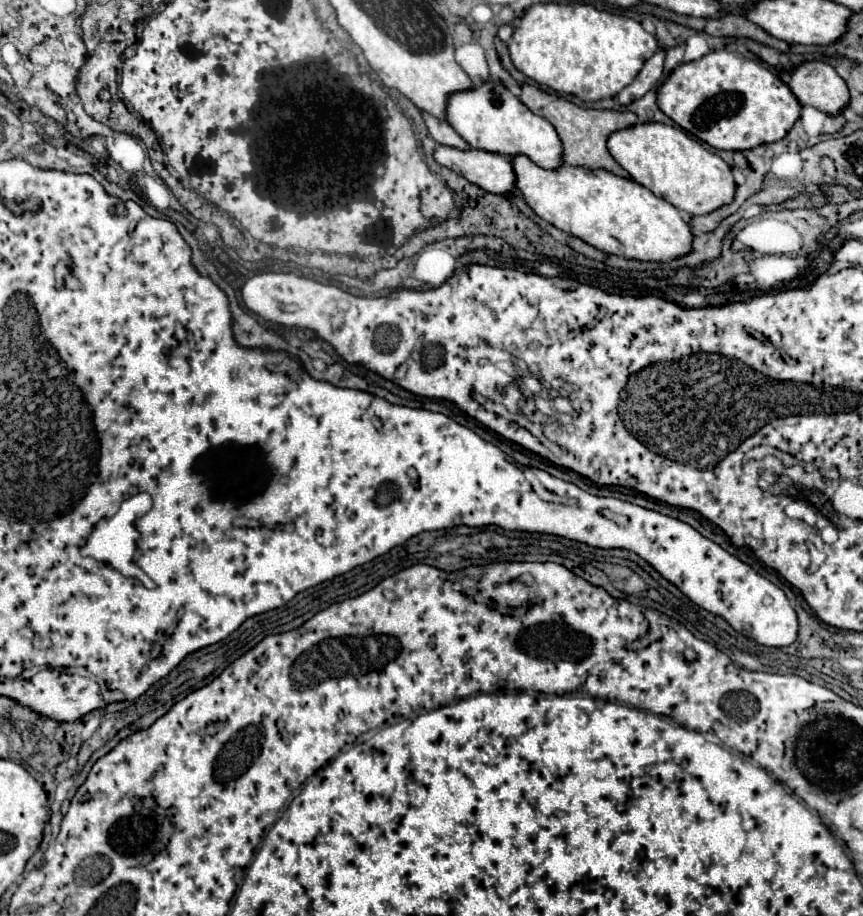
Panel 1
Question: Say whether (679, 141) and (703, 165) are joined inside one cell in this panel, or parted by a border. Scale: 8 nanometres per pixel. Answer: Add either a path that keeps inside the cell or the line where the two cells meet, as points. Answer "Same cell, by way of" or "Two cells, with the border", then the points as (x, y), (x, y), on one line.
Same cell, by way of (681, 140)

